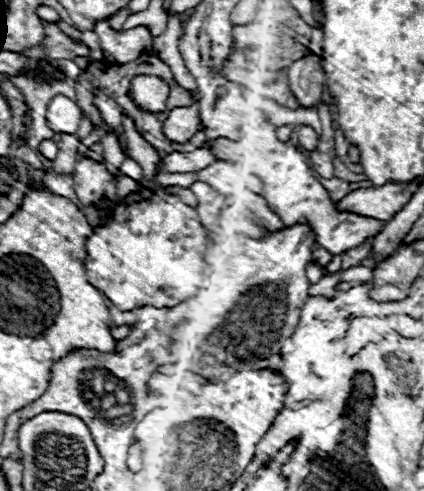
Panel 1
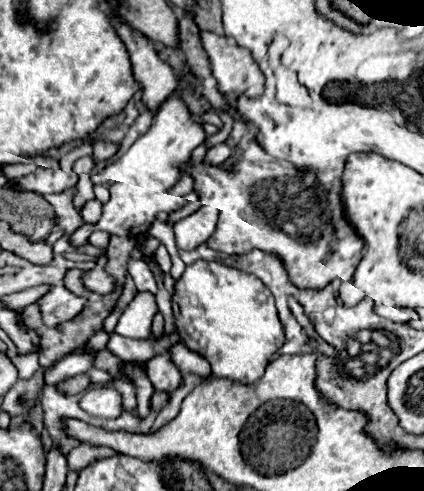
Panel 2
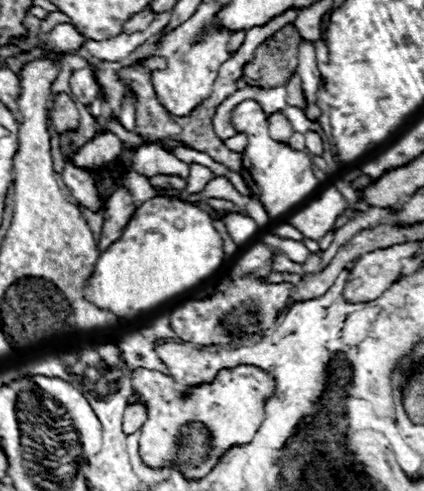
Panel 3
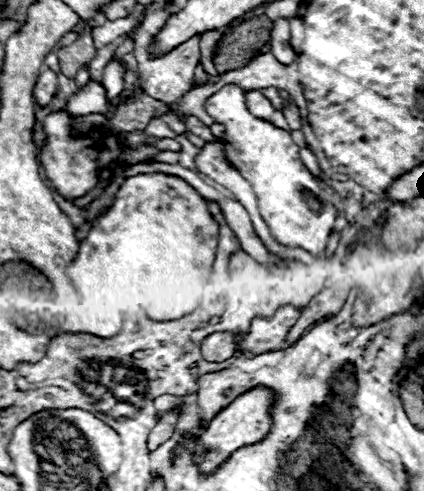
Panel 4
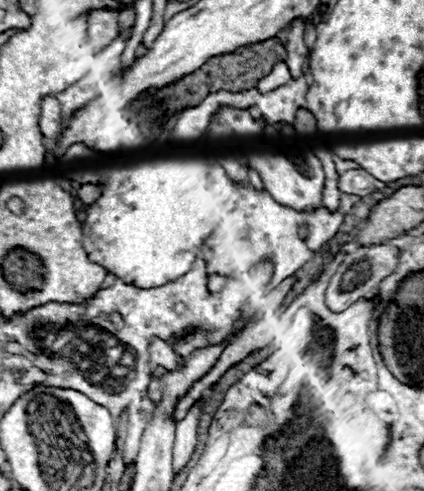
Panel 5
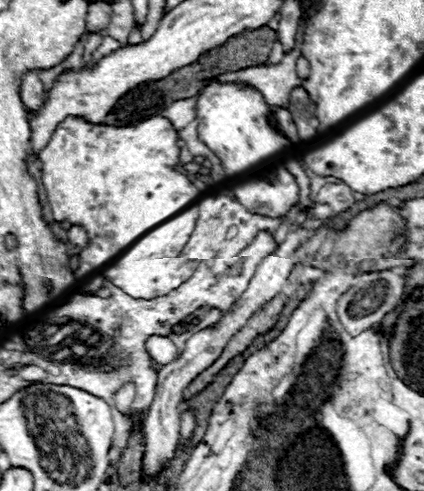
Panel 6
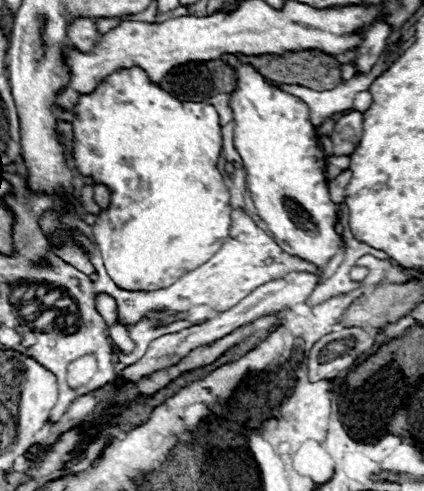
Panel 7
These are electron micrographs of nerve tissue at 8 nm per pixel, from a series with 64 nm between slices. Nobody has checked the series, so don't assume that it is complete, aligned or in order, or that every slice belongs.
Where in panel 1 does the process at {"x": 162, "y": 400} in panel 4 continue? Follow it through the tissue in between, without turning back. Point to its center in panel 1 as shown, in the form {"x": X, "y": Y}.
{"x": 194, "y": 446}

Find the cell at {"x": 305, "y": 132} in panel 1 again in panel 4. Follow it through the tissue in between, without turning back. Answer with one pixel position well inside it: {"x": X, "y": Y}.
{"x": 292, "y": 114}

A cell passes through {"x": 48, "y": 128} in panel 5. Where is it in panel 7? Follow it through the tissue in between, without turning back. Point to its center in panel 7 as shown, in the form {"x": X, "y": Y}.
{"x": 82, "y": 32}

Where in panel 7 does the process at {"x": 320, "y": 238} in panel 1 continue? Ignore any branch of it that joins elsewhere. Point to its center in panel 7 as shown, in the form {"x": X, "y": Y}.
{"x": 284, "y": 167}

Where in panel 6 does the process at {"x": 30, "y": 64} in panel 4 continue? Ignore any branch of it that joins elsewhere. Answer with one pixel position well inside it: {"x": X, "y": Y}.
{"x": 39, "y": 28}

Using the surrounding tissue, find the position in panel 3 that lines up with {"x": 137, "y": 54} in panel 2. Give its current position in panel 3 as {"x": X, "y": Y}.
{"x": 399, "y": 172}

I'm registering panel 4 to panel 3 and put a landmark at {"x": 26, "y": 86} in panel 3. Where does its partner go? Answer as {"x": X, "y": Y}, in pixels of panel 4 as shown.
{"x": 16, "y": 63}

